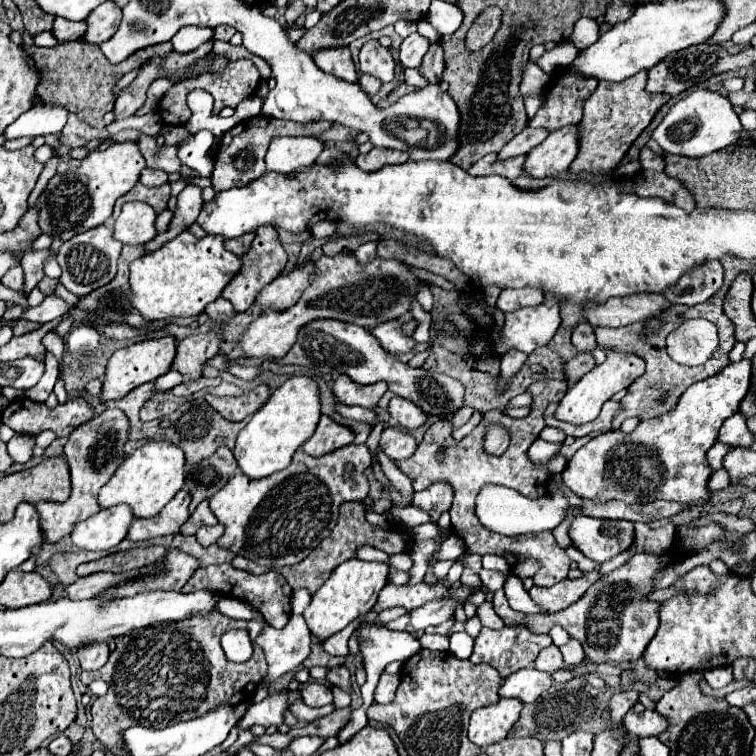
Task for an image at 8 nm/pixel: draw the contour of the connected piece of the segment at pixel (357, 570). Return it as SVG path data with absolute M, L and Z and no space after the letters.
M350 559L336 567L336 571L330 575L330 579L312 595L310 605L304 611L304 619L308 623L308 629L314 637L320 641L326 641L334 633L342 631L348 623L358 619L360 615L368 613L376 599L380 589L388 583L388 565L384 563L368 563L360 559Z

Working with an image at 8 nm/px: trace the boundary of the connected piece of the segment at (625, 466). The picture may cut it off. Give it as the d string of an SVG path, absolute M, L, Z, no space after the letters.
M742 359L738 363L730 363L726 369L722 369L714 377L690 385L682 393L680 401L676 403L676 407L670 413L640 421L632 433L622 433L620 429L616 429L616 431L612 429L612 431L592 437L568 461L568 465L562 473L564 485L578 497L594 499L600 503L618 499L618 501L632 505L632 503L650 503L650 501L664 499L664 501L678 501L686 507L706 505L710 501L708 479L712 475L712 467L706 461L706 451L716 443L722 423L738 411L740 401L748 393L750 367L752 367L752 361Z

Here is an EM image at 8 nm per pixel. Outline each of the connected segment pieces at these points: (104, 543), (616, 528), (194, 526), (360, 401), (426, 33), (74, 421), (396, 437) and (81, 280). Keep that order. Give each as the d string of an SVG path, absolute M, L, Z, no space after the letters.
M128 505L102 509L90 519L78 523L72 531L72 543L82 551L106 551L116 547L132 523L134 515Z
M576 515L568 525L568 535L582 555L604 563L632 545L634 523Z
M204 501L200 507L196 507L194 515L180 527L180 535L194 535L202 525L216 525L216 517L208 507L208 501Z
M340 375L332 387L332 393L340 403L360 405L360 407L376 407L380 397L386 391L388 391L388 385L382 381L374 385L358 385L348 375Z
M422 19L420 23L418 23L418 35L422 35L424 39L428 39L430 43L436 43L438 39L440 39L440 35L438 35L438 31L426 21L426 19Z
M28 397L14 399L2 411L4 425L16 433L38 435L44 429L54 431L58 437L68 437L80 423L92 417L92 409L84 399L70 399L64 405L48 409L44 403L30 401Z
M386 427L382 431L384 435L384 453L392 457L394 461L406 459L416 451L416 441L408 431L396 429L396 427Z
M100 225L96 229L90 229L86 233L80 233L64 241L58 253L58 263L62 267L60 283L78 297L84 297L94 289L108 285L116 275L116 261L120 257L120 251L122 251L122 243L112 237L112 229L106 225Z

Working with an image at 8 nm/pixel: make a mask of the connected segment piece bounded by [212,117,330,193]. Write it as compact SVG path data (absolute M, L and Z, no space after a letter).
M252 117L248 121L238 123L232 127L224 137L216 153L216 167L212 173L212 187L216 193L232 189L232 187L244 187L246 183L258 179L264 171L264 155L268 151L268 145L272 137L276 135L306 135L306 137L316 137L324 133L330 127L328 121L318 121L318 123L308 123L300 125L294 121L278 121L270 117Z

